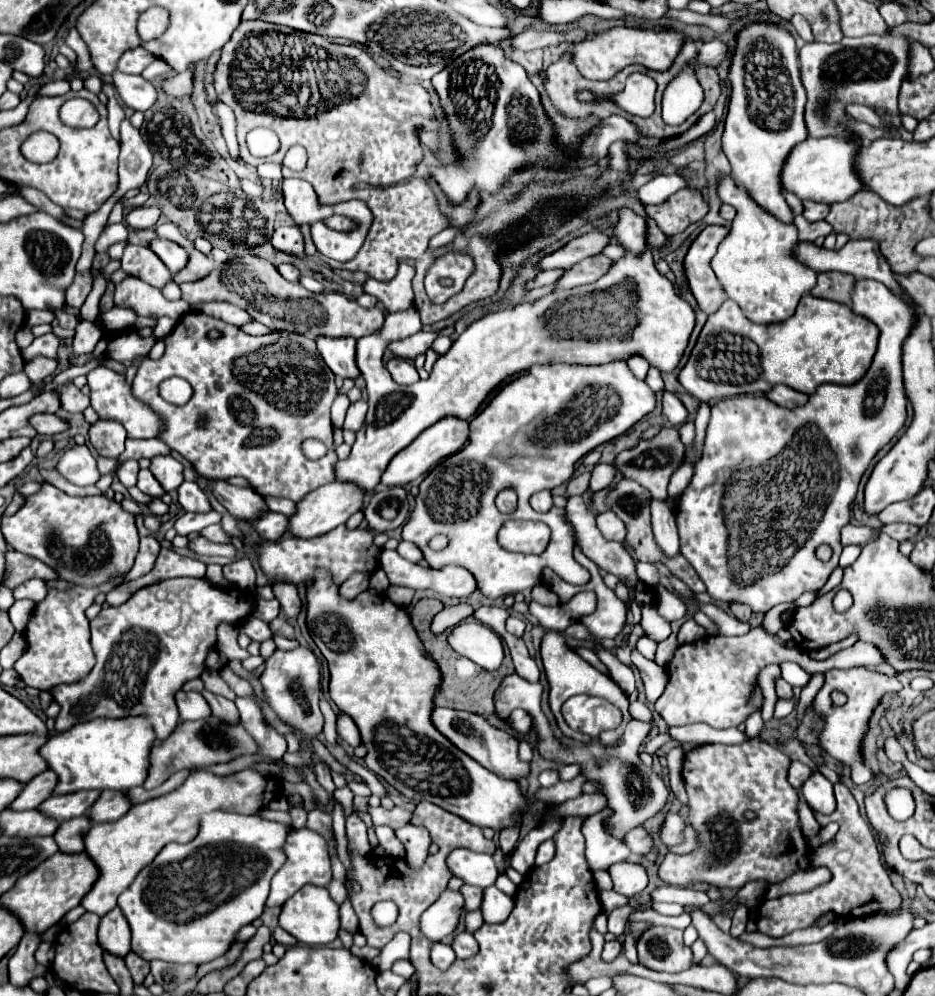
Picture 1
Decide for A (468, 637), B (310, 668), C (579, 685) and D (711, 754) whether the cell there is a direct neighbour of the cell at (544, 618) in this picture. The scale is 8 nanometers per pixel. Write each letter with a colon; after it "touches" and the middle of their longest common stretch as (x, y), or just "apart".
A: apart
B: apart
C: touches (555, 631)
D: apart

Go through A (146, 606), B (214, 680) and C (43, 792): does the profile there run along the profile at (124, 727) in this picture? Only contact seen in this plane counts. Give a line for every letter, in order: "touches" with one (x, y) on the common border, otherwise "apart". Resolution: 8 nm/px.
A: touches (116, 717)
B: apart
C: touches (57, 778)

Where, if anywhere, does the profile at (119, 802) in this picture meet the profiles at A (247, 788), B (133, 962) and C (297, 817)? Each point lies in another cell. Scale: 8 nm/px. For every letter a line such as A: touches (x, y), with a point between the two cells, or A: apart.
A: touches (114, 819)
B: apart
C: apart

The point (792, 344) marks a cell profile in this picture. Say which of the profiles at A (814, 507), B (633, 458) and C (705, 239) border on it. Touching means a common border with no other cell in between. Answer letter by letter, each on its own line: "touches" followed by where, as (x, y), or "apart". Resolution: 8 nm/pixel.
A: touches (873, 356)
B: touches (685, 454)
C: touches (719, 307)

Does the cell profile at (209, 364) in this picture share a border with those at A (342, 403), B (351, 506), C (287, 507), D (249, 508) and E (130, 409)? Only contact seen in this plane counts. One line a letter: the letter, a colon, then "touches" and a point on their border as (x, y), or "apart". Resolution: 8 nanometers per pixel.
A: touches (330, 411)
B: touches (316, 489)
C: touches (282, 497)
D: touches (256, 493)
E: touches (151, 407)

